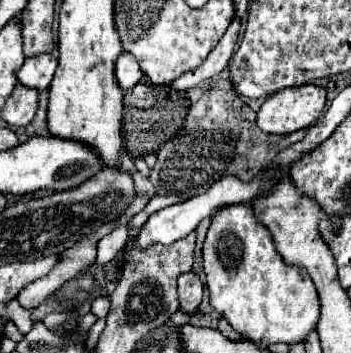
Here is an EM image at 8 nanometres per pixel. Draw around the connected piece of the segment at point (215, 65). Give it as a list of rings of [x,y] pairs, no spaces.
[[[234,17],[232,23],[230,23],[230,27],[226,29],[224,37],[218,41],[218,45],[214,47],[214,51],[208,55],[208,59],[198,69],[180,75],[176,81],[170,83],[168,89],[172,89],[172,91],[186,91],[190,87],[196,87],[198,83],[204,83],[204,81],[216,77],[230,63],[230,59],[232,59],[232,53],[236,49],[238,37],[240,37],[240,27],[242,27],[240,19]]]

